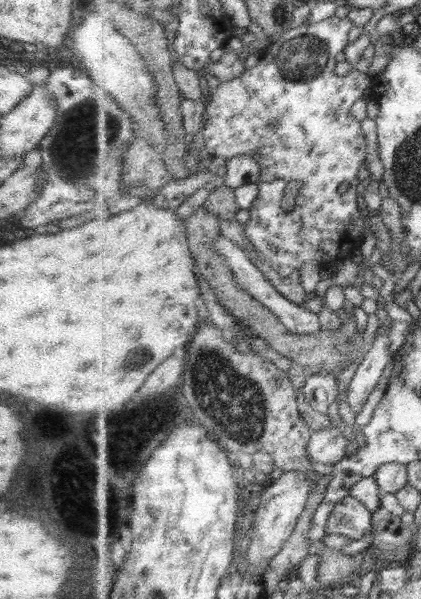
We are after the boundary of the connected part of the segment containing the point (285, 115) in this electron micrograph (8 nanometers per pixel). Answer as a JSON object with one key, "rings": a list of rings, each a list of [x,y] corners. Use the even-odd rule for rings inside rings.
{"rings":[[[330,16],[325,20],[310,24],[309,26],[295,26],[292,29],[286,30],[280,37],[272,43],[270,47],[266,47],[261,52],[261,57],[258,63],[248,69],[244,70],[242,75],[235,77],[227,82],[219,82],[217,87],[212,90],[211,101],[207,104],[204,109],[209,117],[208,123],[203,129],[203,139],[205,141],[205,149],[210,155],[225,157],[227,160],[233,157],[238,157],[240,155],[250,155],[260,164],[260,179],[257,181],[257,189],[259,190],[257,197],[253,201],[249,210],[249,221],[244,226],[244,233],[246,238],[253,244],[256,249],[255,253],[248,252],[252,258],[256,258],[256,253],[258,253],[258,265],[259,268],[264,272],[264,275],[274,284],[276,289],[281,291],[282,295],[285,295],[290,302],[294,302],[296,306],[302,308],[312,306],[313,298],[307,293],[303,286],[302,279],[302,267],[307,263],[318,263],[322,268],[324,265],[329,265],[329,263],[338,263],[342,259],[347,257],[352,257],[356,250],[360,249],[362,241],[364,241],[364,227],[366,227],[366,215],[360,211],[358,203],[356,202],[356,187],[362,179],[361,169],[364,165],[369,151],[367,150],[368,142],[364,132],[361,128],[361,121],[355,119],[350,115],[350,109],[352,105],[356,104],[358,99],[364,97],[366,89],[372,89],[375,84],[374,76],[367,76],[362,74],[351,73],[345,76],[338,76],[332,69],[336,69],[336,55],[338,53],[344,53],[346,46],[349,44],[348,33],[352,29],[352,21],[348,17],[335,17]],[[288,181],[300,181],[301,187],[298,190],[297,196],[295,198],[295,207],[291,212],[286,212],[282,209],[282,197],[284,197],[284,191],[286,191],[286,185]],[[342,183],[348,183],[349,188],[343,194],[338,193],[338,187]]]}

